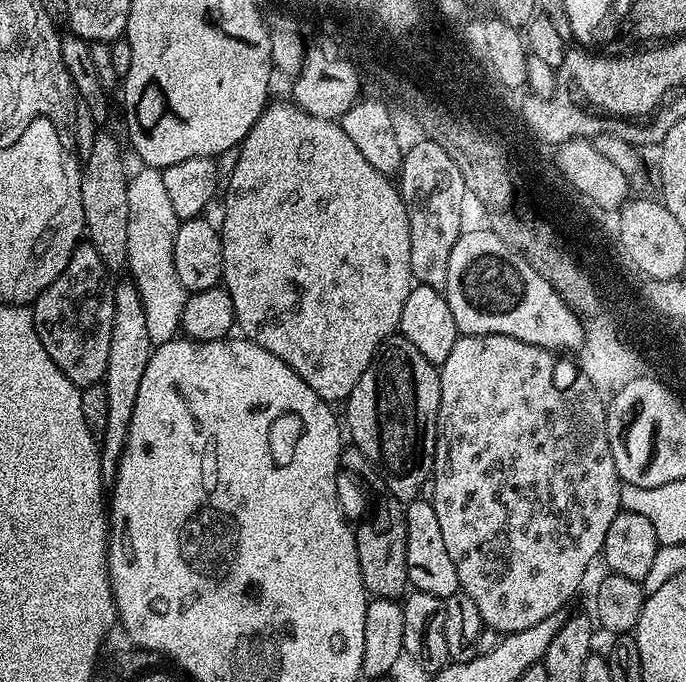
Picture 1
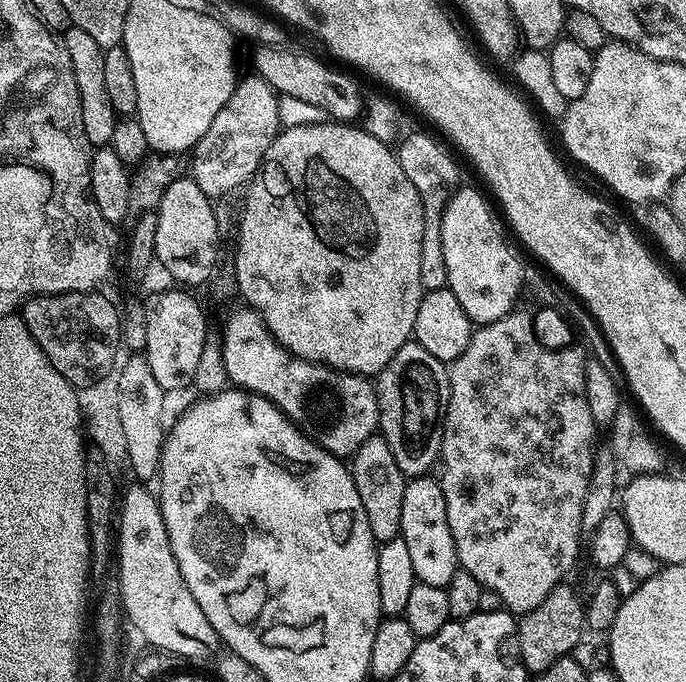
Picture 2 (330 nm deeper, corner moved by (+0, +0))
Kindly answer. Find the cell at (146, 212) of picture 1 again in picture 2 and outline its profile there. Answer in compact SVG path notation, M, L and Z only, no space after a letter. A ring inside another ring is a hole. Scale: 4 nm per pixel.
M133 355L127 360L128 368L122 376L120 384L120 412L122 424L128 445L129 469L142 482L155 479L159 473L161 450L166 441L166 424L164 428L164 414L166 412L166 393L150 373L150 366L145 357Z

